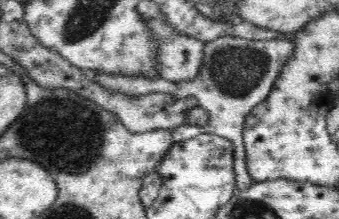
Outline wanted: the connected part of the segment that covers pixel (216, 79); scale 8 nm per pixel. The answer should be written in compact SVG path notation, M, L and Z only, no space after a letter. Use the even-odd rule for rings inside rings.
M224 35L204 44L203 64L199 69L199 74L192 79L180 80L176 83L161 77L149 77L149 75L131 76L119 73L85 72L85 76L90 76L91 80L99 83L102 87L123 92L125 95L141 96L161 92L183 100L187 97L195 97L198 105L207 110L209 123L205 127L194 127L188 123L178 127L172 131L173 142L187 141L199 137L201 134L213 134L227 139L234 146L236 189L242 191L256 183L247 169L246 148L242 138L247 116L257 104L267 100L282 66L291 58L294 44L295 42L289 38L247 40L246 38Z

